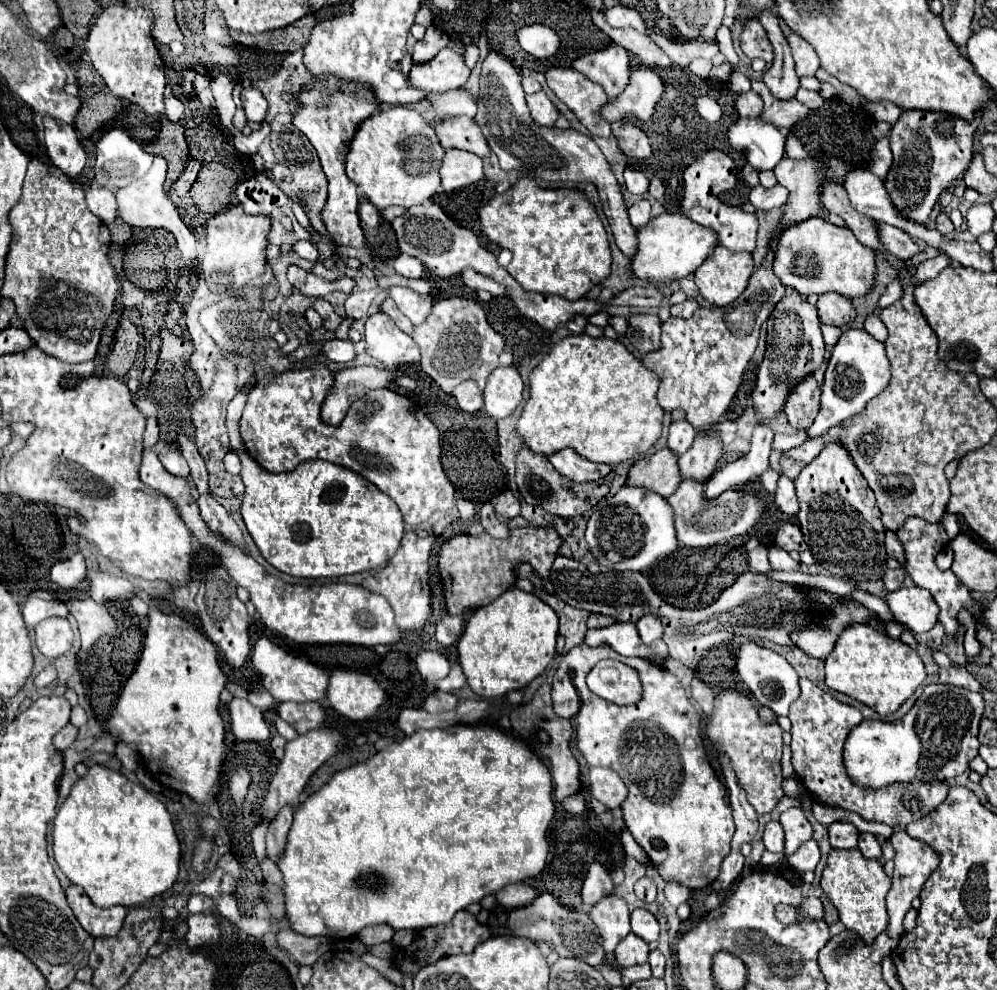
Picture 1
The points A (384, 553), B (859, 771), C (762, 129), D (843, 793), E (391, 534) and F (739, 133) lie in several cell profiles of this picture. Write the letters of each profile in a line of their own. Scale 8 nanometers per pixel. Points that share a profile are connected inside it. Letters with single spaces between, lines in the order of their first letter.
A E
B
C F
D

